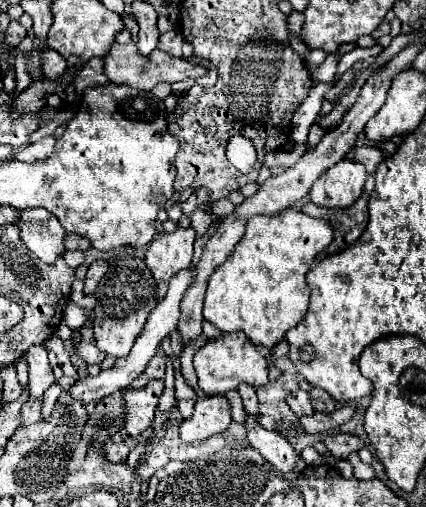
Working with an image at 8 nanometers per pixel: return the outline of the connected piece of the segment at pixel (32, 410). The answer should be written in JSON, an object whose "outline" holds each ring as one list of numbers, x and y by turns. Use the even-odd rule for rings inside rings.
{"outline":[[30,398,22,406,22,426,42,420,42,398]]}

